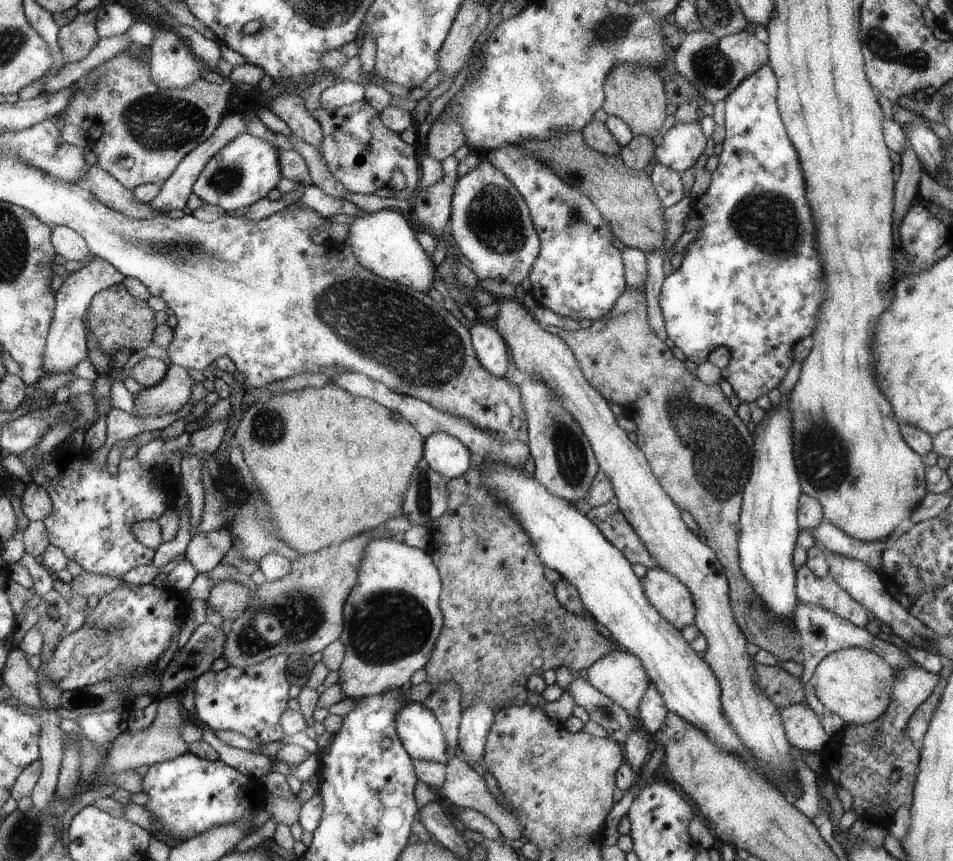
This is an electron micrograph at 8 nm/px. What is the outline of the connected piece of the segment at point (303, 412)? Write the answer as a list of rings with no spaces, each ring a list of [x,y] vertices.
[[[332,383],[324,384],[320,388],[306,387],[299,391],[275,395],[266,402],[253,404],[243,411],[242,419],[234,432],[233,442],[242,449],[244,460],[253,475],[253,480],[256,482],[266,506],[268,506],[276,534],[300,555],[318,552],[318,550],[330,547],[334,543],[342,544],[346,539],[378,528],[386,520],[402,516],[404,494],[410,486],[412,472],[414,472],[416,464],[422,460],[426,446],[423,435],[405,416],[369,398],[352,396],[352,393],[346,392],[343,388]]]

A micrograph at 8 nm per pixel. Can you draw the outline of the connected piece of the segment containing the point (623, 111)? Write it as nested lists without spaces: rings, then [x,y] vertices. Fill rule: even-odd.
[[[618,64],[608,74],[607,80],[604,82],[604,92],[606,99],[604,100],[603,109],[606,114],[618,116],[622,118],[626,124],[631,126],[635,135],[652,136],[654,132],[658,132],[664,126],[666,120],[666,90],[664,90],[664,82],[658,71],[648,66],[636,66],[636,64]]]

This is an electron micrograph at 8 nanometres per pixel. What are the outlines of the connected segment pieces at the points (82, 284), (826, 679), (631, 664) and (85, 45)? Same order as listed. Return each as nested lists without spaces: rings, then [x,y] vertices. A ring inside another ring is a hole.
[[[94,257],[90,264],[76,272],[70,273],[60,289],[56,291],[56,310],[52,319],[52,328],[47,348],[44,348],[43,367],[48,376],[58,374],[68,374],[72,372],[82,360],[88,359],[88,349],[86,348],[86,324],[84,315],[87,314],[92,296],[96,296],[100,290],[110,288],[114,284],[120,284],[125,276],[120,274],[112,264]]]
[[[842,648],[828,654],[814,672],[815,693],[826,712],[838,714],[847,724],[862,725],[880,719],[892,702],[896,670],[879,653],[863,648]]]
[[[623,647],[616,648],[612,652],[608,652],[602,659],[598,659],[590,668],[587,668],[588,682],[598,692],[604,694],[616,702],[620,708],[624,708],[630,717],[638,717],[640,712],[640,700],[644,698],[644,694],[648,690],[648,684],[651,683],[647,670],[643,666],[643,662],[639,657],[634,656]]]
[[[100,6],[83,14],[78,13],[70,24],[59,28],[58,46],[66,64],[84,60],[101,39],[95,25],[98,8]]]

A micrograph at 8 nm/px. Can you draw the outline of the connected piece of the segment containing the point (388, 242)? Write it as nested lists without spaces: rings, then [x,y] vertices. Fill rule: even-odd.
[[[381,209],[356,216],[348,226],[348,236],[343,246],[346,248],[350,246],[352,252],[355,252],[356,260],[364,268],[371,269],[376,276],[412,288],[414,292],[420,294],[429,295],[434,289],[432,288],[432,280],[434,280],[432,260],[424,252],[422,244],[418,244],[416,232],[410,226],[408,218],[396,210]]]

